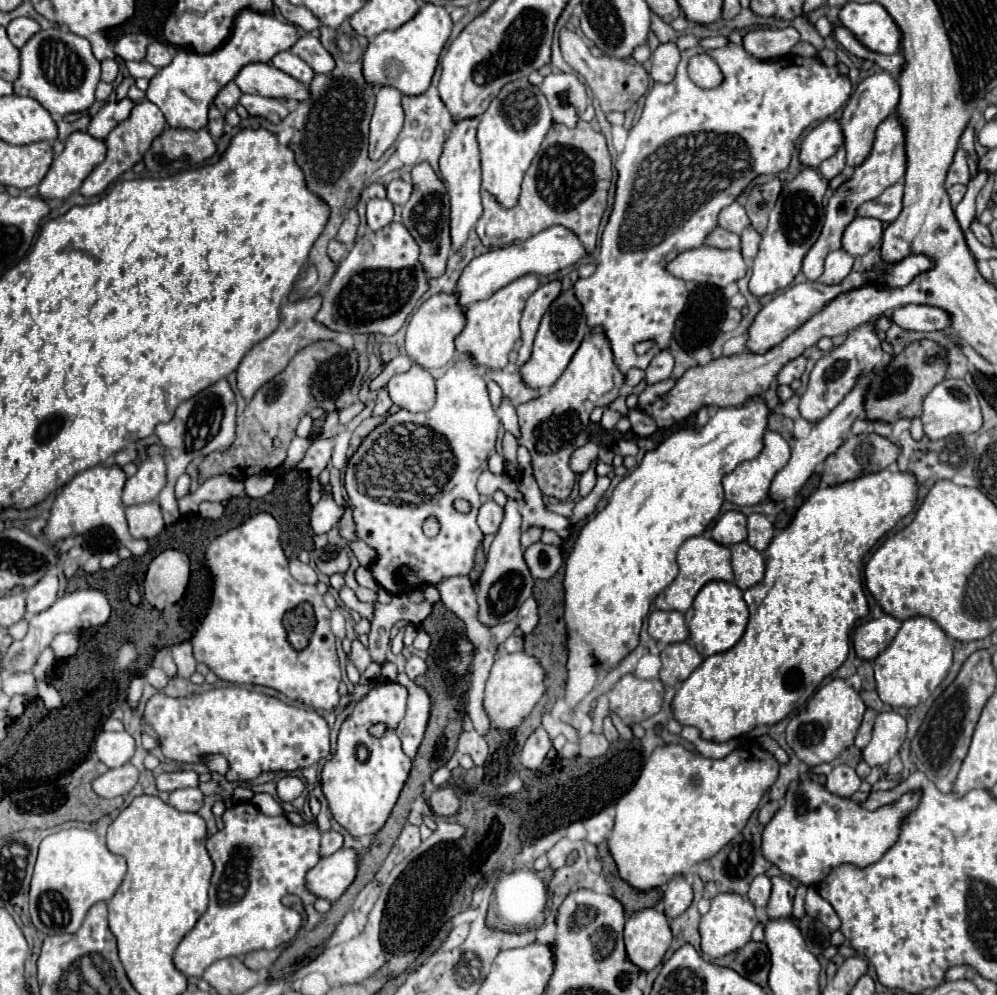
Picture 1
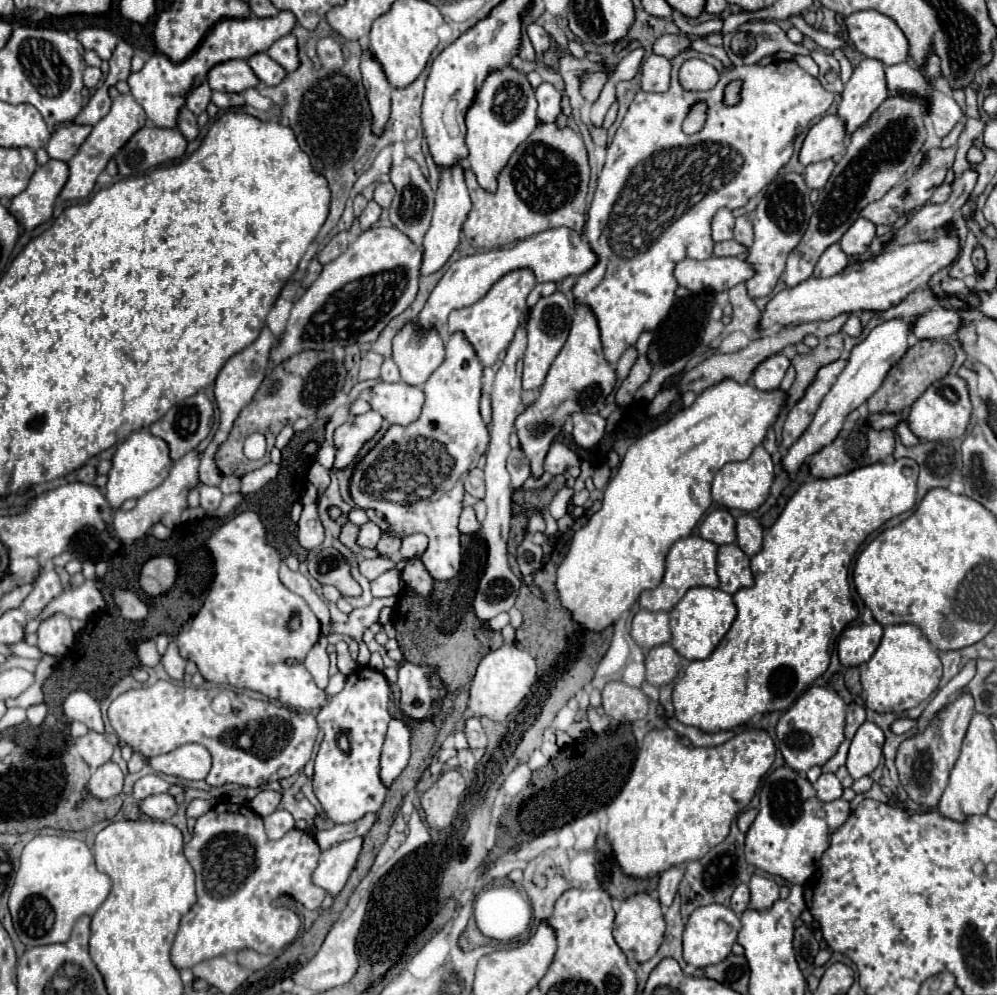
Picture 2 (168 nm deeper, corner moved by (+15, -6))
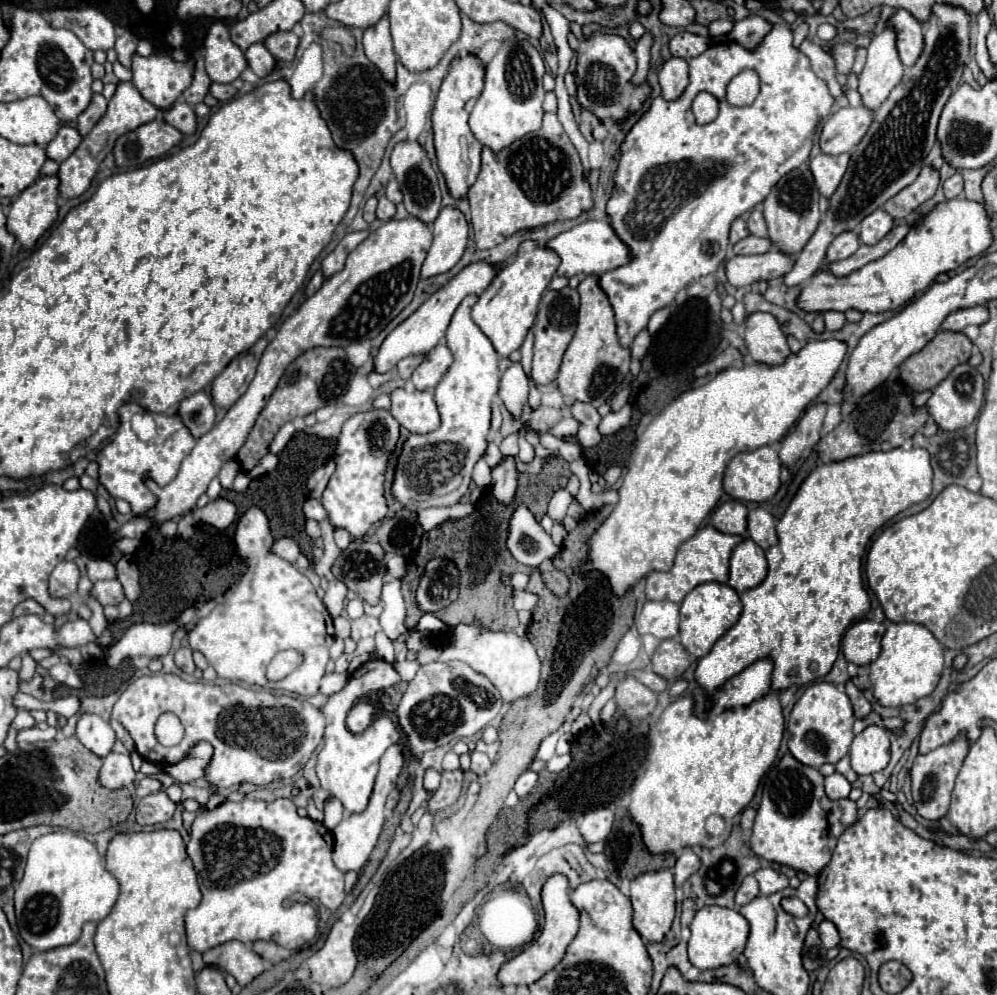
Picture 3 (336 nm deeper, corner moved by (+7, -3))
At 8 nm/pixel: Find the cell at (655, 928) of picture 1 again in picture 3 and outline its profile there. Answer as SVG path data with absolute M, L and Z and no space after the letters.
M661 869L655 873L643 873L631 881L631 903L633 903L633 927L637 933L649 941L659 943L665 933L671 929L675 917L675 885L669 869Z

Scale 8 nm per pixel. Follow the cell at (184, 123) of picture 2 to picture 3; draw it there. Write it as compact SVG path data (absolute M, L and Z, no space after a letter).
M179 99L169 111L165 111L165 121L169 125L177 127L183 135L193 135L197 131L195 111L185 99Z

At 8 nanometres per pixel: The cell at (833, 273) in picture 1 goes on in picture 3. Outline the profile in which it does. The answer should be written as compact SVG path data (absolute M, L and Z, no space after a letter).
M847 231L847 233L841 233L833 239L833 243L829 245L827 249L827 263L829 261L843 261L847 257L851 257L859 247L859 239L857 239L857 233L853 231Z

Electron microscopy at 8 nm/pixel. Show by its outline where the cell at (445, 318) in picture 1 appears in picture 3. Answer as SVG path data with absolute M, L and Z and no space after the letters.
M437 343L429 353L425 353L421 365L413 371L411 377L413 385L421 391L433 389L451 363L453 363L453 353L449 351L449 347L445 343Z

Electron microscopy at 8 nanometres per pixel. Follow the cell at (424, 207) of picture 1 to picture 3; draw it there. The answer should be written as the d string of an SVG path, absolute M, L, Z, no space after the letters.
M417 141L397 143L391 153L391 167L401 185L403 205L405 205L407 213L411 217L417 217L419 221L425 221L427 225L431 225L437 219L437 213L441 211L441 191L437 185L437 173L431 167L425 149Z

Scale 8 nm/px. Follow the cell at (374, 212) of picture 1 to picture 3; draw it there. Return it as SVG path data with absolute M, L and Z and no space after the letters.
M381 195L379 205L377 205L377 219L379 221L389 221L393 217L393 213L395 213L395 205L385 195Z

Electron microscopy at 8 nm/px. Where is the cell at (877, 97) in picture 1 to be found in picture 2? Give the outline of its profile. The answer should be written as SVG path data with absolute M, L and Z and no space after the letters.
M867 58L857 64L853 76L845 84L843 98L837 114L845 120L847 132L855 132L869 116L881 106L881 102L889 96L885 82L885 66L877 58Z

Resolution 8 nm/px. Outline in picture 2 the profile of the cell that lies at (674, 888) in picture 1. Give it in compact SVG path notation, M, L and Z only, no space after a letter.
M671 866L669 870L665 870L661 874L659 886L657 886L657 896L659 896L659 900L661 900L663 906L671 906L683 874L685 874L685 868L683 866Z

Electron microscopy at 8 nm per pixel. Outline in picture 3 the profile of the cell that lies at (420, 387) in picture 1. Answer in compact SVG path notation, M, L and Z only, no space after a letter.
M401 387L391 391L391 415L411 433L429 433L439 427L439 413L431 391Z

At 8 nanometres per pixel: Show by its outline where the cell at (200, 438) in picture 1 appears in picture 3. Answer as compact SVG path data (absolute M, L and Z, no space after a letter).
M199 391L187 399L183 399L177 407L177 415L183 425L191 431L195 439L205 435L215 425L215 407L207 393Z

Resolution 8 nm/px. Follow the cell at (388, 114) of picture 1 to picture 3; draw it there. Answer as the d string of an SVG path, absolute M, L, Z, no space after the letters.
M383 17L377 25L373 25L365 31L363 47L365 47L367 59L377 67L377 71L381 71L385 81L393 81L395 67L397 67L397 57L393 53L387 17Z

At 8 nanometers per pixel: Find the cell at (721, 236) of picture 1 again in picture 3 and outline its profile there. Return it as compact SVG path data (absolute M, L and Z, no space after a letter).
M745 237L737 245L731 247L731 253L735 255L751 255L751 253L767 253L773 249L773 243L765 237Z

